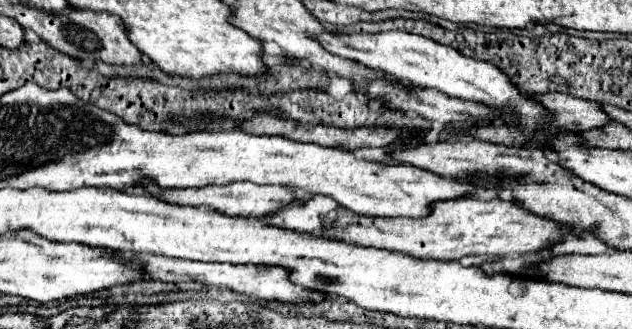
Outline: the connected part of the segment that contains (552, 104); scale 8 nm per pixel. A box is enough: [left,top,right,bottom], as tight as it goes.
[535,93,609,131]

